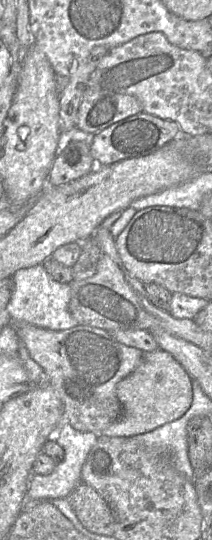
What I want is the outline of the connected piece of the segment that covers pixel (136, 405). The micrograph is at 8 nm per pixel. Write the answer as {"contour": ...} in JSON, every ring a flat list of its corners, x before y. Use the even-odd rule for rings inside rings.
{"contour":[[159,348,143,353,136,369,116,385,116,394,122,405,122,416,101,435,133,437,182,417,192,403,192,378,170,353]]}

